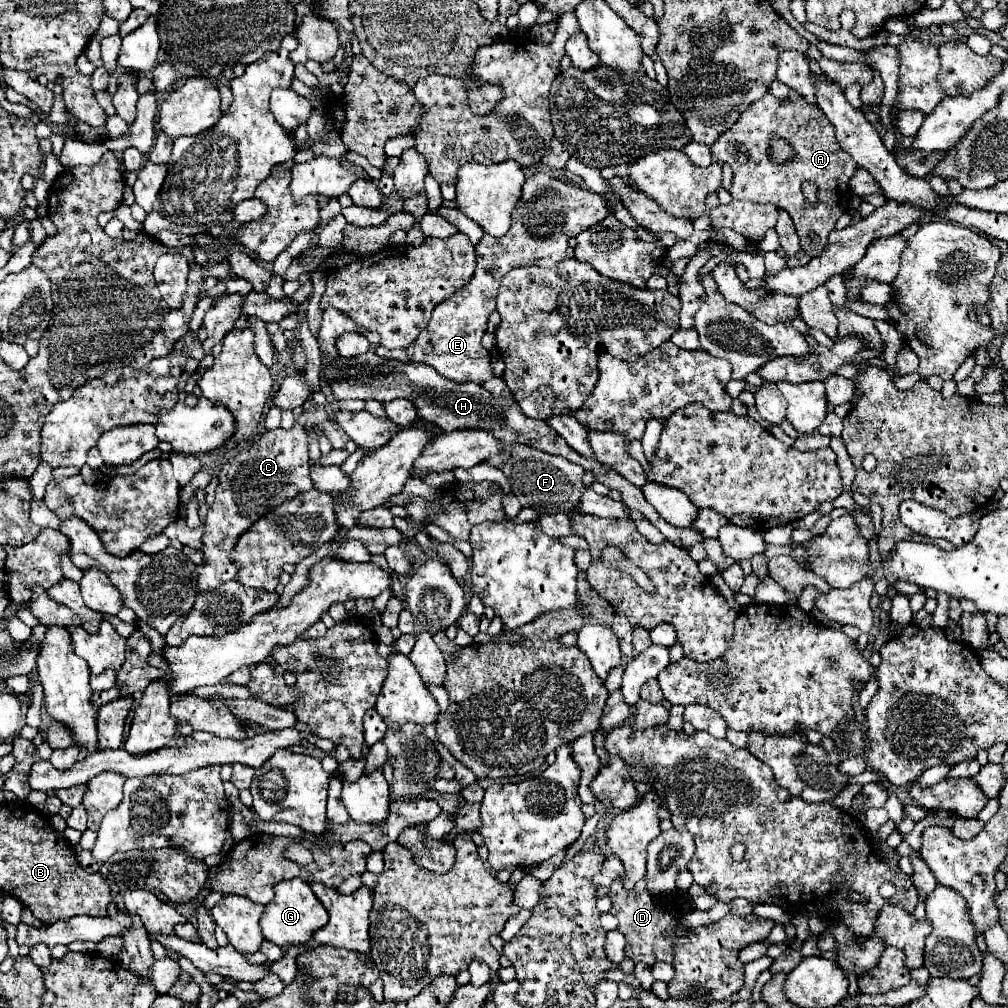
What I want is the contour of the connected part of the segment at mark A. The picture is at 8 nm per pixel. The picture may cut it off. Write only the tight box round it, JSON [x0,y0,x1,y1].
[712,94,856,256]

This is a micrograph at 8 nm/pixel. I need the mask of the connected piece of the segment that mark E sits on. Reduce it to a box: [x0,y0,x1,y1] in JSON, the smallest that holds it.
[378,174,610,396]

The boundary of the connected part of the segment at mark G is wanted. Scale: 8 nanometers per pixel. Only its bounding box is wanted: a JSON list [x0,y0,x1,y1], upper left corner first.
[260,878,328,946]

